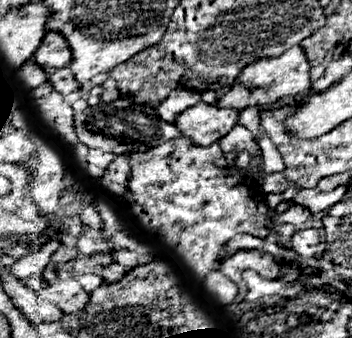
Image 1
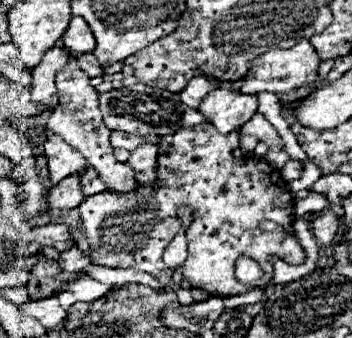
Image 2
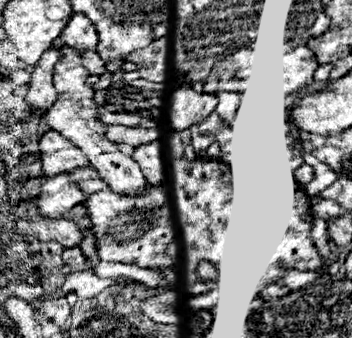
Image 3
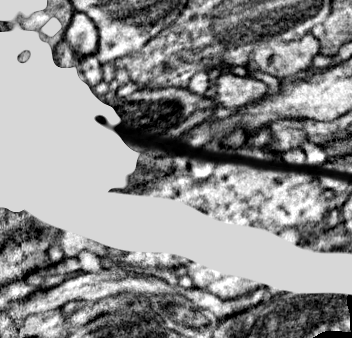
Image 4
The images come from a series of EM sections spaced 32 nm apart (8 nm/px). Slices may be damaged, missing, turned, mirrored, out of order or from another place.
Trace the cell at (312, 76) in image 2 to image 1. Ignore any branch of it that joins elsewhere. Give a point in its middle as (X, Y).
(267, 81)

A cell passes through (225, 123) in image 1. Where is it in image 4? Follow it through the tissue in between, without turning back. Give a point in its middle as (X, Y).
(234, 92)

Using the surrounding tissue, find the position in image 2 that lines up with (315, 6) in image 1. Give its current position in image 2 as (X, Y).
(321, 2)

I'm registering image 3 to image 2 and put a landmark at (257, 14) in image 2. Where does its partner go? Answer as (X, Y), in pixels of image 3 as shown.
(230, 15)

